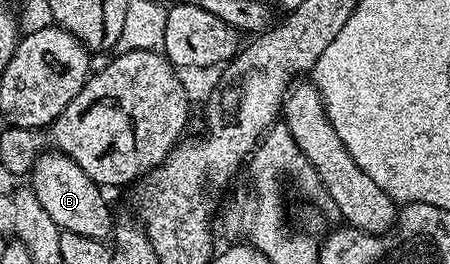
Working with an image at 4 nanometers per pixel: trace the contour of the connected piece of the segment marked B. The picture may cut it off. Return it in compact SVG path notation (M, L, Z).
M58 151L40 153L31 166L29 180L29 187L37 195L37 203L45 207L59 230L100 239L112 236L113 212L103 198L104 190L93 179L89 179L89 175L85 175L85 171L81 171L81 167L71 157Z

